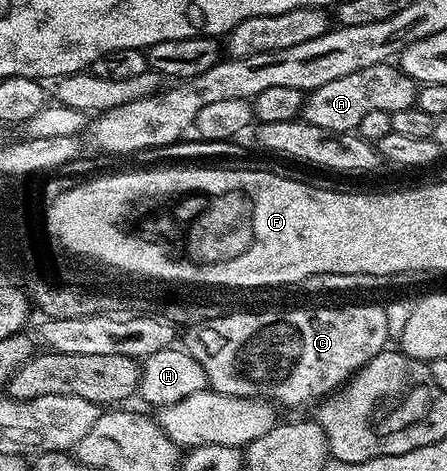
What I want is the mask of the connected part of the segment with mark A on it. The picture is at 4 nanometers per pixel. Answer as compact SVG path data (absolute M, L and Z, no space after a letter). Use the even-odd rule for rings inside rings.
M392 62L367 65L367 69L347 73L347 77L339 77L328 85L319 85L319 89L308 92L301 105L300 118L330 133L353 133L366 113L398 113L412 108L417 99L417 89L418 84Z

